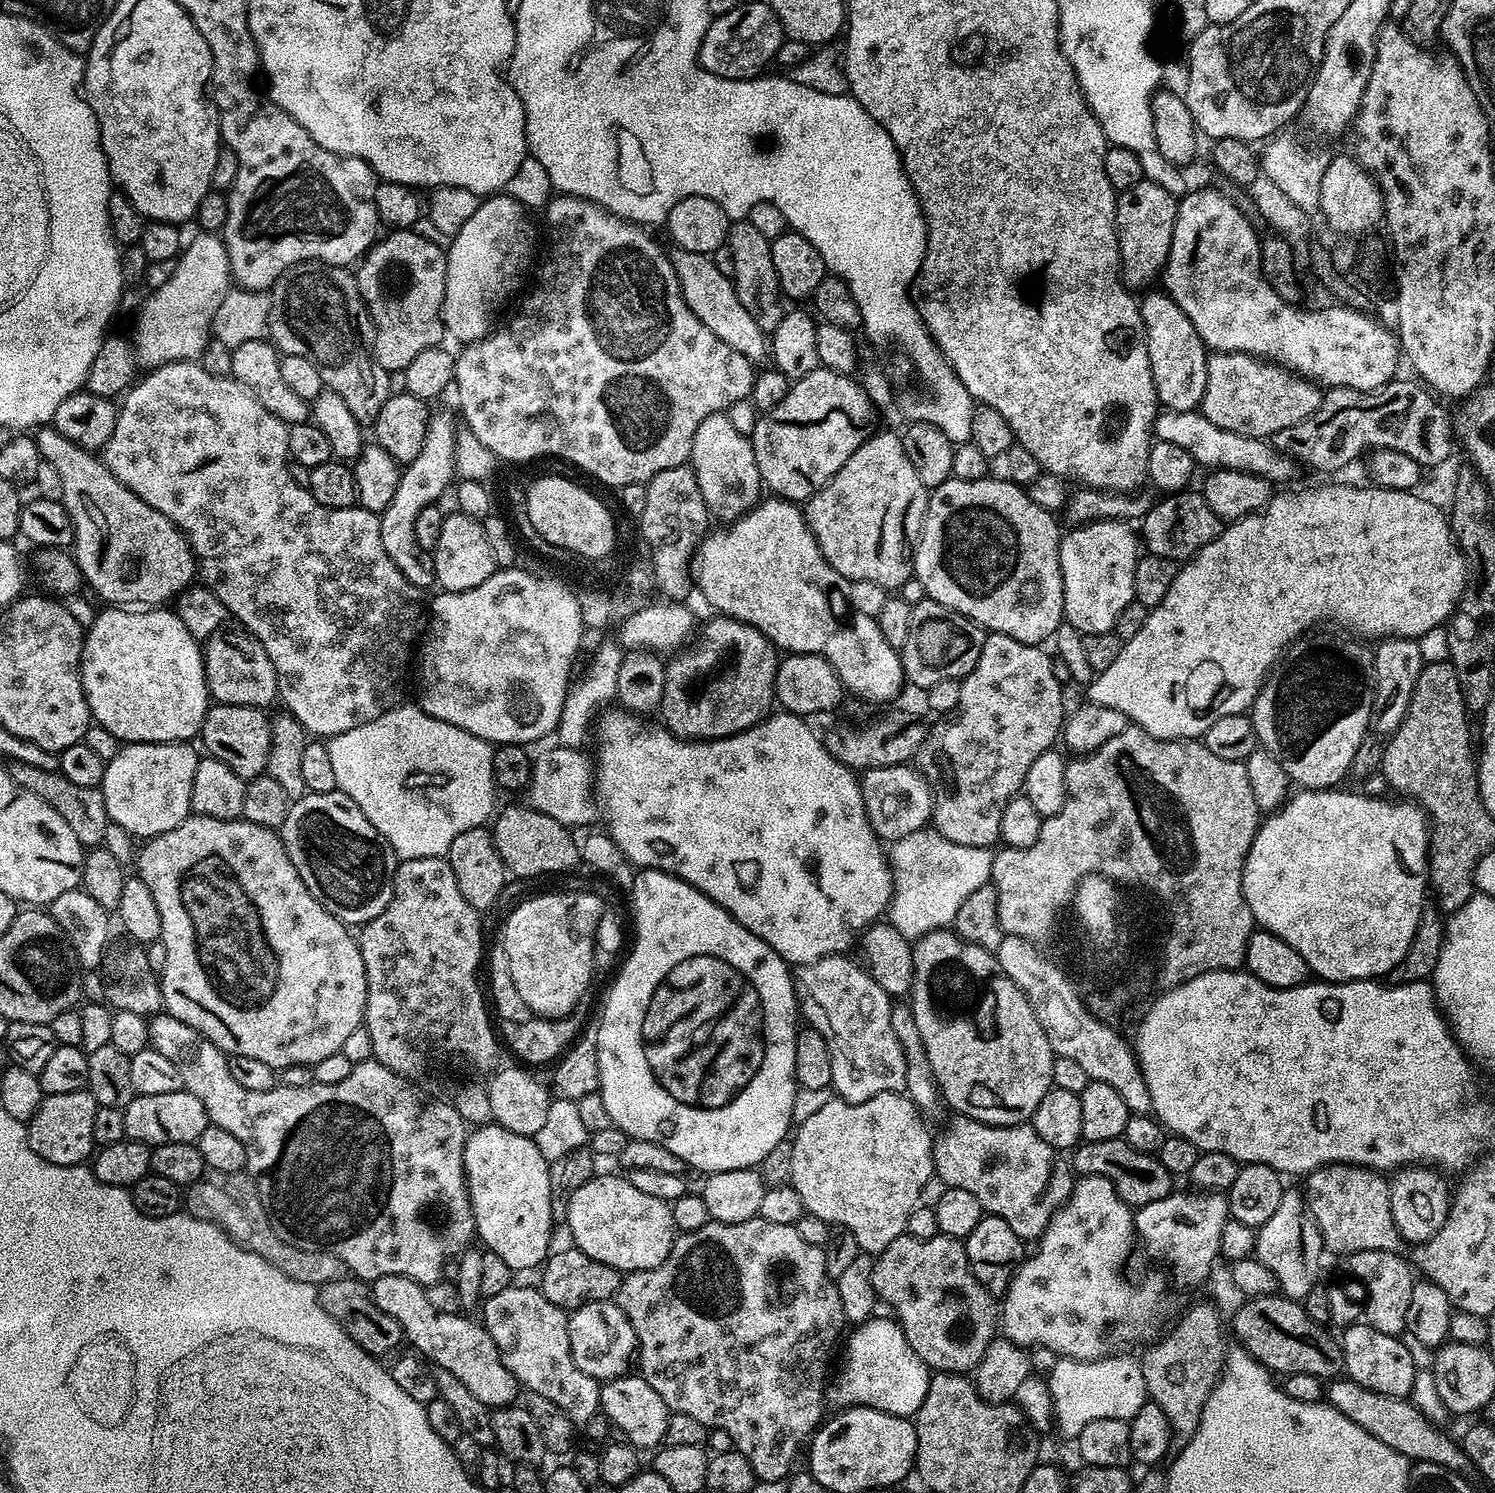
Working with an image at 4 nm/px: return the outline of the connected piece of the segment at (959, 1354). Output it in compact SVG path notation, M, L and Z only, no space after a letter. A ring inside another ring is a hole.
M905 1234L894 1238L886 1250L875 1257L872 1265L872 1288L877 1297L893 1308L900 1329L906 1334L906 1342L922 1358L933 1373L971 1373L980 1365L992 1340L998 1336L998 1300L991 1292L980 1285L978 1278L968 1265L964 1240L955 1236L933 1234L929 1240L920 1236Z

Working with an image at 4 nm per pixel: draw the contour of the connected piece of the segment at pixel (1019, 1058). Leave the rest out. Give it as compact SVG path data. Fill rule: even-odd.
M941 930L926 933L915 941L912 957L914 958L914 974L912 975L912 990L910 993L910 1007L914 1016L914 1023L918 1026L919 1037L925 1046L926 1058L929 1059L932 1076L939 1085L943 1103L952 1107L953 1113L969 1116L983 1124L994 1126L1010 1126L1031 1121L1034 1110L1038 1110L1038 1102L1046 1098L1046 1094L1054 1086L1052 1083L1052 1071L1054 1070L1054 1053L1050 1042L1046 1038L1046 1030L1042 1030L1042 1022L1034 1014L1026 994L1014 986L1011 978L1004 973L1002 966L998 966L995 955L985 950L982 946L974 946L970 942L961 940L952 930Z

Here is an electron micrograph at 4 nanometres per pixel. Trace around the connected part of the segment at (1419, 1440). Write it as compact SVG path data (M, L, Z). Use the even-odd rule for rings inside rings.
M1336 1378L1327 1385L1326 1400L1338 1414L1346 1414L1354 1426L1362 1426L1366 1434L1378 1438L1378 1442L1386 1442L1390 1450L1402 1454L1410 1462L1431 1462L1461 1474L1473 1471L1463 1447L1457 1441L1455 1444L1439 1428L1439 1423L1429 1420L1411 1399L1378 1394L1378 1390L1366 1390L1366 1386L1353 1380Z

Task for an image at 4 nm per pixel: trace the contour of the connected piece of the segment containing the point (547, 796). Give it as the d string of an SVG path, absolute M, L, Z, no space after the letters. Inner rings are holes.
M551 746L539 757L538 755L532 761L532 777L526 789L526 804L534 811L540 811L542 814L549 815L555 821L565 825L568 829L575 829L575 824L592 824L598 820L598 805L594 795L594 764L591 759L588 760L585 754L578 748L561 748Z

